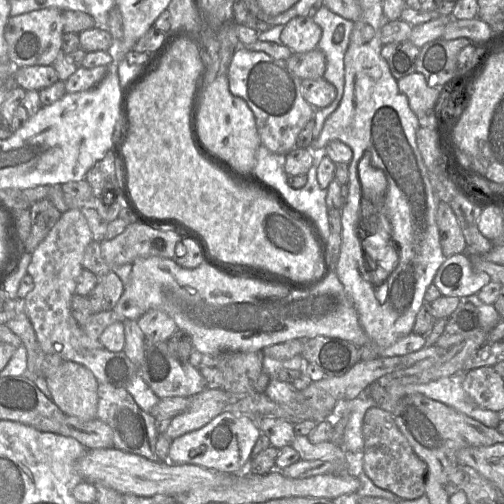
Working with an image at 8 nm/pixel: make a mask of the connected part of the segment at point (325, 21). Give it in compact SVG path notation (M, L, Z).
M324 5L312 15L312 19L322 30L316 49L321 50L326 58L323 79L331 83L336 89L335 100L327 107L315 110L313 137L316 139L326 119L337 109L343 96L344 56L349 45L354 22L335 14Z

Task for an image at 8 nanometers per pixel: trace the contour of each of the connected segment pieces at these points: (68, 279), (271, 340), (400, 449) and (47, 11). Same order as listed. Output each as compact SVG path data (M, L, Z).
M69 209L32 252L27 274L33 278L34 287L23 299L24 312L35 331L39 348L45 354L57 354L64 360L83 365L96 377L98 383L126 387L138 367L123 351L113 352L99 340L89 338L71 314L71 299L77 279L83 270L82 261L88 244L93 240L88 222L80 209Z
M157 256L136 259L132 263L130 280L113 310L126 319L138 320L152 309L164 311L173 318L177 328L191 337L193 349L203 355L262 351L273 344L292 339L306 340L316 336L341 338L358 347L375 349L335 271L315 283L299 286L267 278L241 278L204 262L196 268L186 269L173 259Z
M379 407L370 408L364 416L363 437L361 471L376 486L405 500L414 500L425 495L426 464L415 454L396 425L392 413Z
M45 8L9 17L4 29L8 46L8 59L15 68L53 65L62 53L63 12L56 8Z

